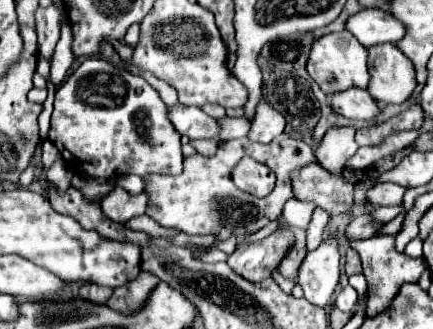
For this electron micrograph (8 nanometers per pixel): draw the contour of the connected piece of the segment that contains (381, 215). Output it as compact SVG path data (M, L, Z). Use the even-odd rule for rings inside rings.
M394 206L394 208L376 208L376 210L370 212L370 216L374 216L376 222L386 224L386 222L390 222L392 218L396 218L396 216L402 214L402 212L404 212L404 206Z

